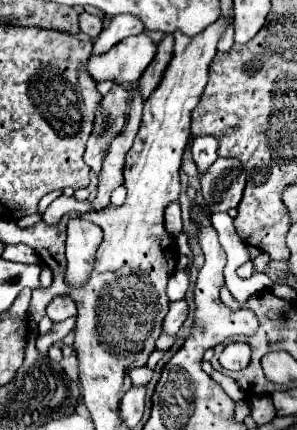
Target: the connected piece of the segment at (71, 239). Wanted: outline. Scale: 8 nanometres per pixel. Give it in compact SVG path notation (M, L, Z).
M72 218L66 224L66 258L68 258L68 284L84 286L94 266L94 254L102 242L102 230L90 220Z

